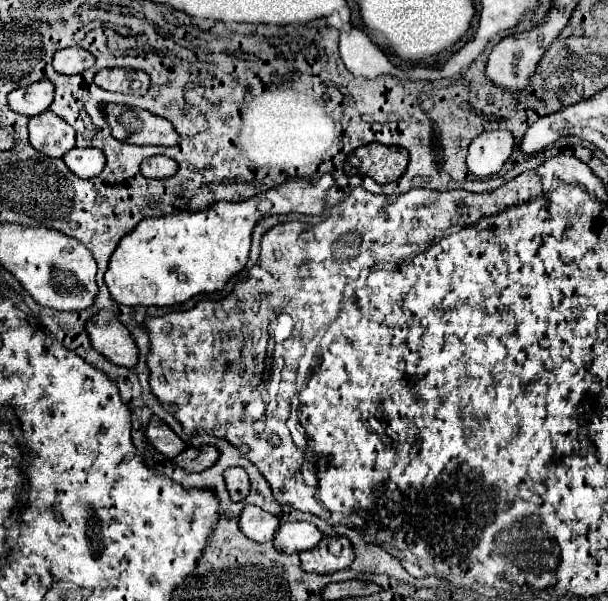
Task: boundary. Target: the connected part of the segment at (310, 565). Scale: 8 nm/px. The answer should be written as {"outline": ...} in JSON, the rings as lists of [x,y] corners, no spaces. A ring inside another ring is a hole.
{"outline":[[[322,537],[322,541],[312,547],[312,551],[302,551],[300,557],[300,565],[304,571],[312,571],[312,573],[332,573],[332,571],[340,571],[346,569],[352,559],[354,559],[354,549],[350,545],[350,541],[346,537],[338,537],[342,549],[338,555],[328,551],[328,541],[330,537]]]}

